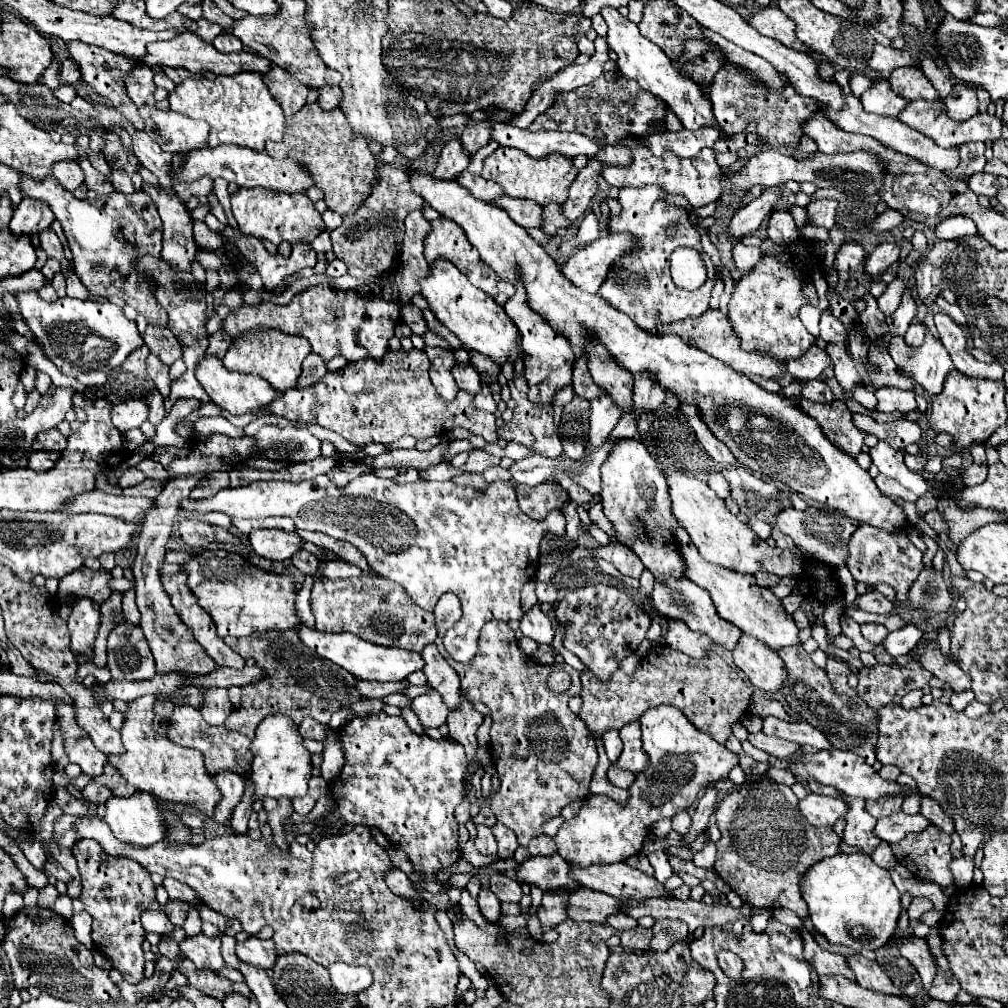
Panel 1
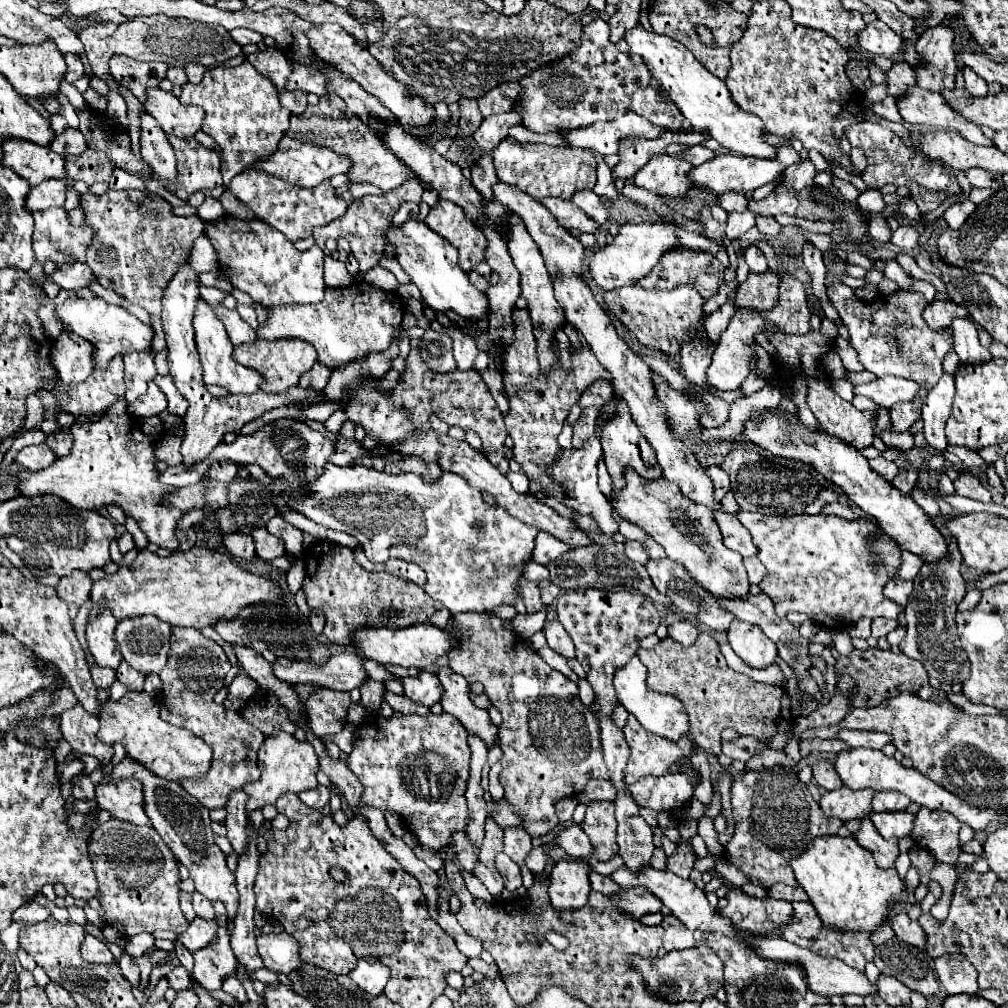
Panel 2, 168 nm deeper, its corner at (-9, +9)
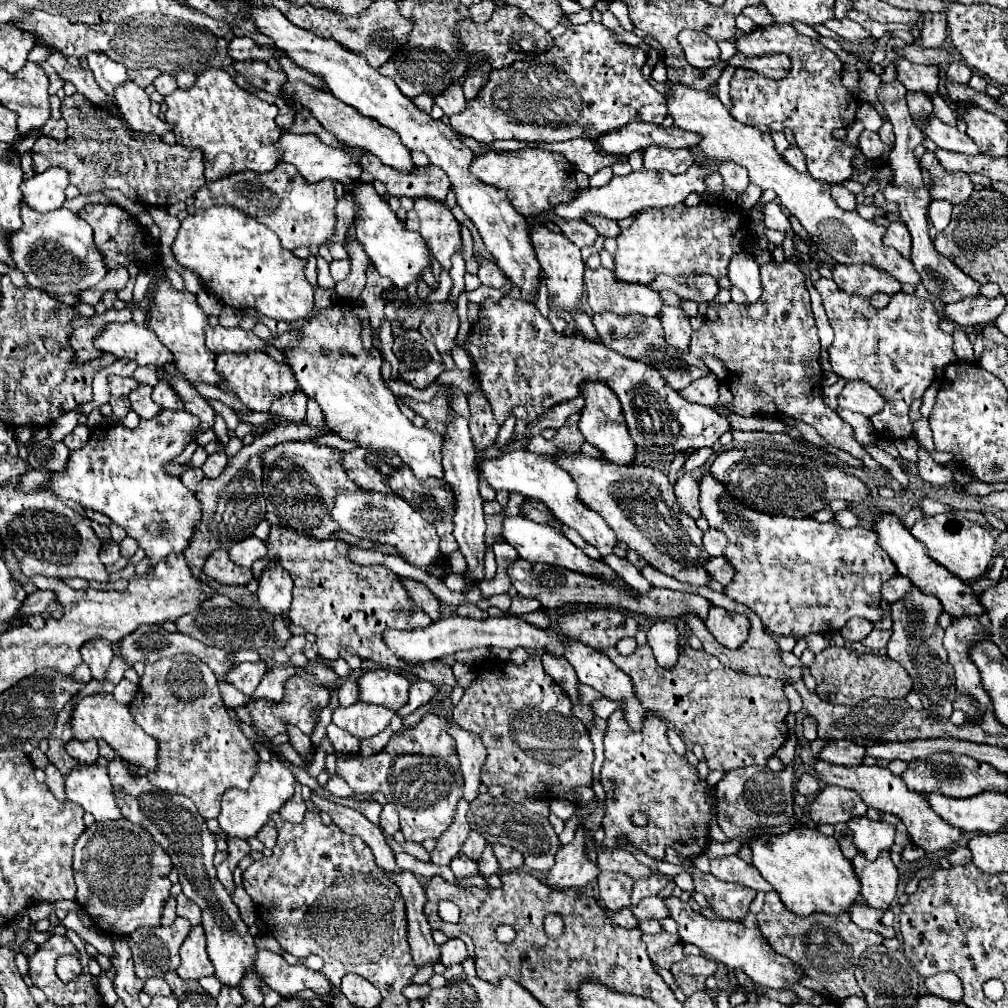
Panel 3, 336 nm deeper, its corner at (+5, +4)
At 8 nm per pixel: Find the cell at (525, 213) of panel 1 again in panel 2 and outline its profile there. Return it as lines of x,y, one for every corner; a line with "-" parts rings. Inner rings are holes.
546,198
542,200
544,206
558,218
558,222
572,232
588,232
596,234
600,230
598,222
586,216
572,200
558,200
558,198

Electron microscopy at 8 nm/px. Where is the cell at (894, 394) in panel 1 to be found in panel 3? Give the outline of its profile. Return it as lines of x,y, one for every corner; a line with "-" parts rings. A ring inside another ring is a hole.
848,381
842,393
838,395
838,407
850,409
854,413
862,413
872,417
884,407
884,397
864,381

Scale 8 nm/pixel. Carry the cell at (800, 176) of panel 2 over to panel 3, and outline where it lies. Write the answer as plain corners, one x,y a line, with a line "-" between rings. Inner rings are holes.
792,145
792,147
788,147
786,151
784,151
784,161
788,163
788,165
792,165
794,169
798,169
798,171
808,171
806,169
806,157
804,157
804,153
796,147
796,145

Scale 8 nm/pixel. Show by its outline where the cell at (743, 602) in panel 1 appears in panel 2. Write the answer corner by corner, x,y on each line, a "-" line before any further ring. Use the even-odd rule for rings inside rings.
632,468
624,472
626,486
612,488
610,502
614,510
628,522
640,526
648,536
652,536
664,550
666,556
686,568
690,576
714,596
722,598
744,598
748,596
748,576
738,552
730,552
722,544
720,528
714,520
714,512
694,500
686,500
678,492
678,484
670,484
666,478
642,480

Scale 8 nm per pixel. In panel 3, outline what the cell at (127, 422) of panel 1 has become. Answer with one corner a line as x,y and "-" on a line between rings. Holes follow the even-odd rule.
138,385
138,389
134,389
130,393
130,403
132,409
142,417
142,419
150,419
160,411
160,405
156,405
150,397
152,387
150,385

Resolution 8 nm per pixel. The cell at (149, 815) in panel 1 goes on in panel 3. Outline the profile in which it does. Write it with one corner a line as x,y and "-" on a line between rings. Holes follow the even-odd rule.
76,765
66,777
66,795
72,803
78,803
84,811
92,813
96,821
122,819
118,797
106,767

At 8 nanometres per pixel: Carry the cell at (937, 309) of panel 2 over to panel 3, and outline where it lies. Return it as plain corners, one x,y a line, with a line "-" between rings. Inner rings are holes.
1004,295
996,299
972,297
968,301
958,301
952,305
944,305
942,317
950,319
958,327
970,327
970,325
982,325
982,323
994,323
996,317
1004,311
1006,299

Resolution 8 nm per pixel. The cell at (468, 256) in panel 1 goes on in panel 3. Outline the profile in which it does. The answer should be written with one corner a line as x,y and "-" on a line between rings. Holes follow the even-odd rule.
428,197
414,199
414,209
408,211
404,225
424,237
430,253
436,257
442,269
448,271
452,267
450,257
462,249
462,237
460,223
444,203

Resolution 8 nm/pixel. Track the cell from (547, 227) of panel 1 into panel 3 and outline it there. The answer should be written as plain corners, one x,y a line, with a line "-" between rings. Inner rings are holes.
586,213
584,217
582,217
586,223
590,223
600,235
604,235
604,237
616,237
618,233
620,233
620,227
616,225
616,221
612,221
612,219
606,219
606,217
600,217
600,215
596,215
596,213

